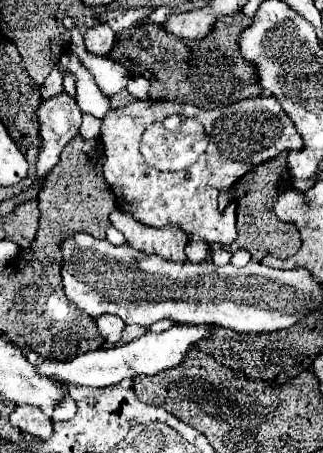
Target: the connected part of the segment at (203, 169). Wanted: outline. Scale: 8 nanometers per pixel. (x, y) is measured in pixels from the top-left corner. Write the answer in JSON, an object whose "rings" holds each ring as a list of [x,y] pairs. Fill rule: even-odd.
{"rings":[[[268,95],[244,99],[218,109],[178,105],[170,100],[164,103],[151,99],[134,101],[122,109],[108,111],[108,115],[102,119],[100,139],[106,147],[104,177],[116,195],[118,209],[130,213],[136,221],[148,227],[176,225],[188,237],[222,245],[230,245],[236,239],[236,201],[230,201],[224,209],[220,209],[218,195],[228,191],[242,175],[276,157],[278,153],[294,151],[304,145],[298,129],[286,111],[282,111],[278,99]],[[170,113],[184,113],[198,119],[210,139],[206,153],[198,157],[192,167],[172,173],[148,167],[140,153],[142,131],[154,119],[170,117]]]}

